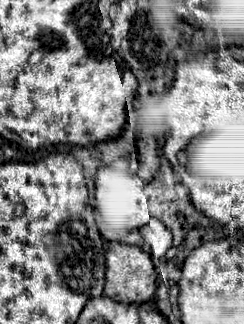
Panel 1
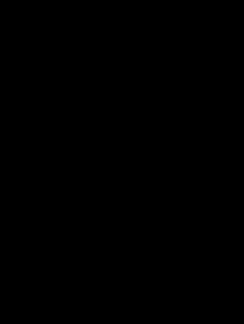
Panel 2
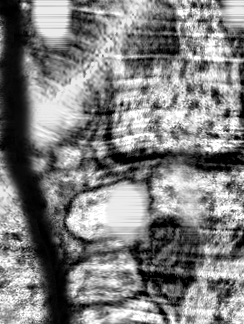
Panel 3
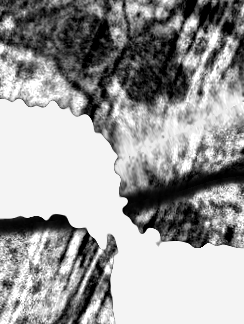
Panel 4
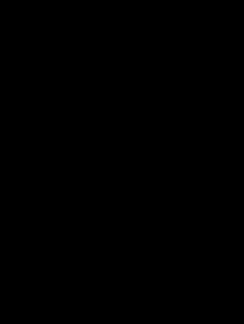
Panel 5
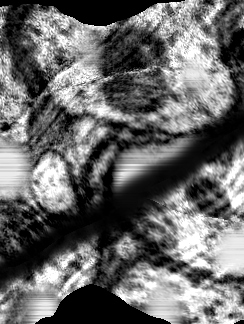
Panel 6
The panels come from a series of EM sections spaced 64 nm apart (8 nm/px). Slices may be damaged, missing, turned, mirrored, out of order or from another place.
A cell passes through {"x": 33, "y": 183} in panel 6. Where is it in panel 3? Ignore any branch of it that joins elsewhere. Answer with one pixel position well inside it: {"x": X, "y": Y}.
{"x": 99, "y": 212}

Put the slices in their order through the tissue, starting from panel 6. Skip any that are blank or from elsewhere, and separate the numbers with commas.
6, 1, 4, 3

